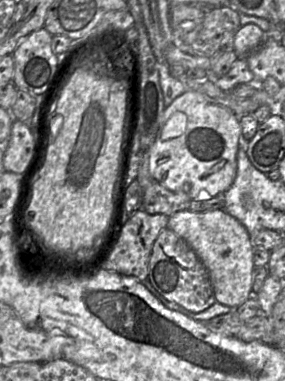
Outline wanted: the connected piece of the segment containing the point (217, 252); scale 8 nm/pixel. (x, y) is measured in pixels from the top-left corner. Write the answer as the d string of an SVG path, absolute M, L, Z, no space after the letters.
M186 209L172 214L167 227L194 250L207 269L216 302L236 308L252 297L253 241L236 218L224 209L207 212Z

